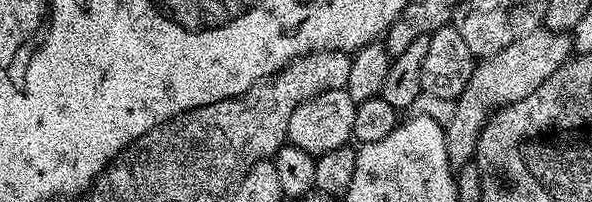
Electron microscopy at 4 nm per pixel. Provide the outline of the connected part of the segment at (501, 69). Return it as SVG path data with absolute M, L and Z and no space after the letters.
M543 27L516 39L516 43L504 47L504 51L496 51L496 55L481 58L474 66L472 79L468 79L468 87L464 87L462 94L456 98L456 112L444 126L451 165L457 167L471 164L482 129L490 122L490 116L505 105L528 99L528 95L532 95L532 91L536 91L544 79L551 77L571 57L571 34L557 33Z

